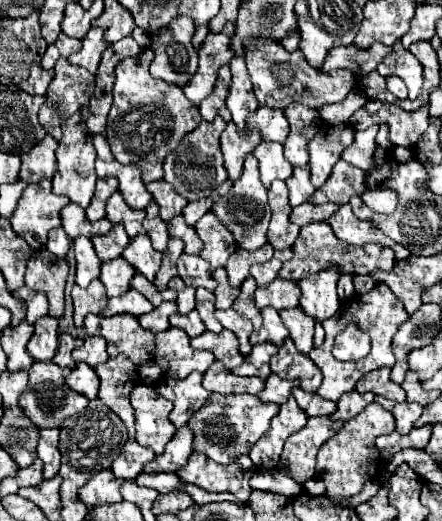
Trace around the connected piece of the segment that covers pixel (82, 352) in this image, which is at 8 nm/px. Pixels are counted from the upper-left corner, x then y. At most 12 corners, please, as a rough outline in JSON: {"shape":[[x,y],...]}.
{"shape":[[88,336],[82,348],[72,352],[76,362],[96,366],[108,360],[106,342]]}

